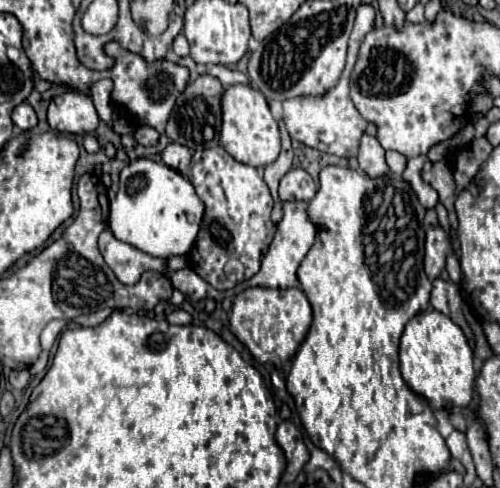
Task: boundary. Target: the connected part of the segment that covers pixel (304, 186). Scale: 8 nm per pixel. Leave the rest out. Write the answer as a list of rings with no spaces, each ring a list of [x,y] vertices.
[[[290,169],[280,181],[280,201],[310,201],[314,193],[316,185],[304,169]]]

